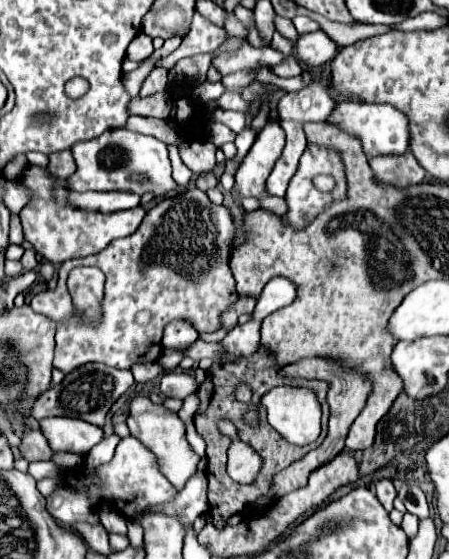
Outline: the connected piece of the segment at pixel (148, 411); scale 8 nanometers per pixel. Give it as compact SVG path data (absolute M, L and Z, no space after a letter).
M136 397L130 403L130 415L128 415L128 427L130 433L142 441L142 445L146 445L150 451L156 453L158 461L160 461L160 469L166 475L166 479L174 485L176 491L182 491L186 481L196 473L196 465L198 465L198 455L194 455L190 451L190 445L186 441L186 429L182 425L182 421L178 419L178 415L174 411L164 409L162 405L152 403L148 397Z

